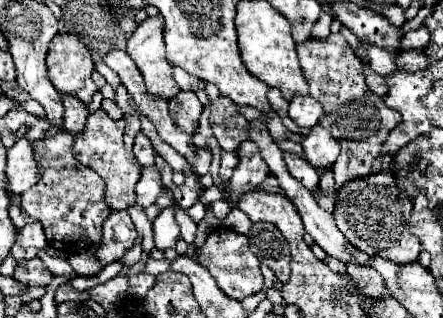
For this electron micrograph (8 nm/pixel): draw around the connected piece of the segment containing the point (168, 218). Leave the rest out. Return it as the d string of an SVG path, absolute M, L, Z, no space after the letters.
M164 208L152 224L154 224L154 244L158 250L172 248L180 240L178 224L174 222L174 210Z

